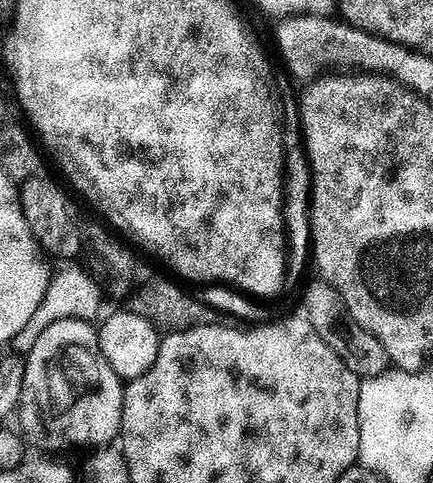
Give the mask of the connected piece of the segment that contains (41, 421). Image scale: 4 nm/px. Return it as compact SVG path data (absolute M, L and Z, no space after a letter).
M86 319L54 321L42 329L23 360L19 426L25 436L33 435L44 447L95 449L119 436L125 384L101 353L100 337L92 326Z

